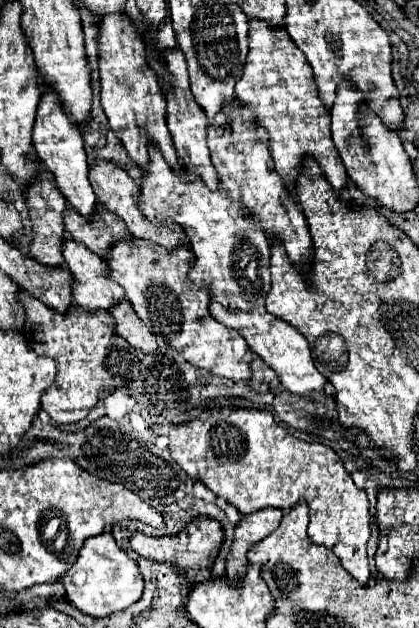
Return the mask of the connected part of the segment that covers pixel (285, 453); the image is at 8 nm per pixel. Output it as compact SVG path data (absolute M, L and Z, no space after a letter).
M222 409L204 411L198 419L186 423L184 427L168 427L170 437L170 453L172 459L186 471L186 475L194 481L204 483L216 497L234 505L242 515L250 515L258 509L276 507L282 511L290 511L302 497L310 507L310 525L308 539L312 543L324 545L336 553L342 567L364 587L370 579L370 567L366 559L366 543L370 539L370 511L368 497L362 489L358 489L344 469L340 457L322 443L306 443L300 441L284 427L274 421L270 411L258 409L238 409L234 413L222 413Z

